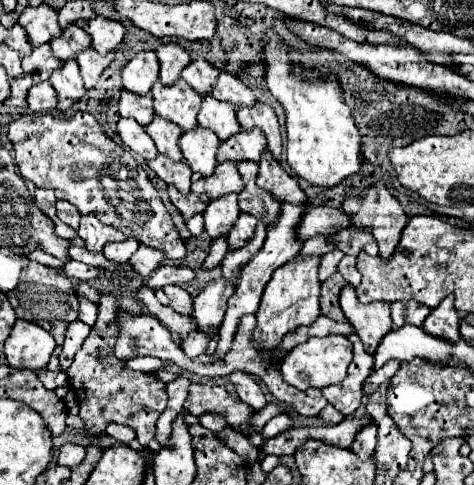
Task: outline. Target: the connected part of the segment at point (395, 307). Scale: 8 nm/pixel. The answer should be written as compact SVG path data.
M409 300L409 302L395 302L395 304L391 304L393 328L401 328L403 324L421 326L429 312L431 312L431 310L429 310L427 306L415 302L415 300Z

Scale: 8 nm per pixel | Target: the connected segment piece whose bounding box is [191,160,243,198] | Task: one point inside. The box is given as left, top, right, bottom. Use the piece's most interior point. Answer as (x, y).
(225, 179)

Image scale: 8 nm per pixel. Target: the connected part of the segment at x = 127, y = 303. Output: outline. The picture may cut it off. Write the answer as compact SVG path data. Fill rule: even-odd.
M103 294L103 300L99 302L97 322L91 328L91 334L85 338L81 350L75 354L67 376L79 400L79 416L83 418L89 434L105 434L105 426L109 422L127 424L137 432L139 442L147 446L155 438L155 422L167 406L165 382L157 380L153 374L129 372L123 368L123 360L117 360L113 356L111 346L115 344L117 336L115 308L143 312L143 306L135 298L115 298L111 294Z

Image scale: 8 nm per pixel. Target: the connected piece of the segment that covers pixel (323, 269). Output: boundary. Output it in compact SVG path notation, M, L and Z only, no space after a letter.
M337 248L321 256L321 266L319 266L319 280L321 280L321 282L325 282L325 280L337 270L337 264L341 262L343 256L345 256L345 254L339 252Z

